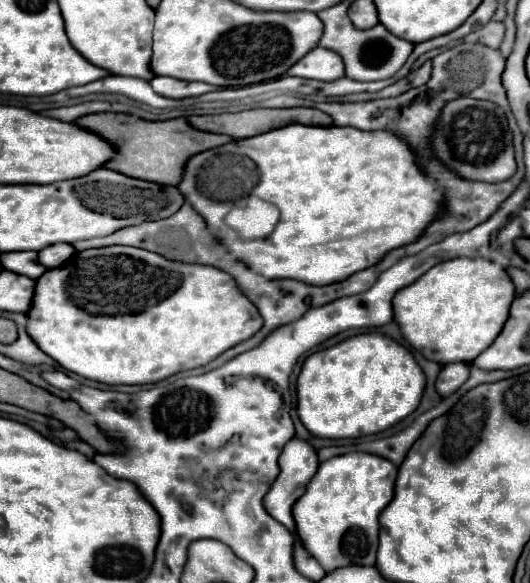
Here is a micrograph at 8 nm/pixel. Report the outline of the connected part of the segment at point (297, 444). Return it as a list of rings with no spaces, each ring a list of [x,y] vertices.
[[[299,438],[289,440],[289,444],[283,448],[283,452],[281,452],[281,456],[279,456],[279,468],[281,468],[281,472],[279,472],[277,480],[273,482],[271,490],[267,492],[267,496],[263,498],[265,510],[267,510],[275,520],[279,520],[293,536],[295,536],[295,520],[293,520],[291,508],[293,508],[295,500],[303,496],[305,486],[309,484],[309,480],[311,480],[313,474],[317,472],[317,466],[319,466],[317,454],[315,454],[315,450],[313,450],[307,442],[303,442],[303,440],[299,440]]]

